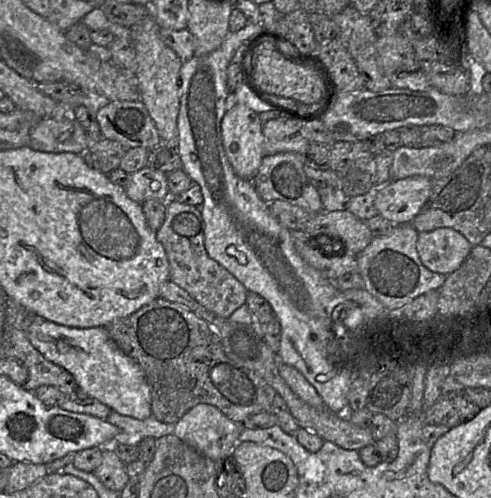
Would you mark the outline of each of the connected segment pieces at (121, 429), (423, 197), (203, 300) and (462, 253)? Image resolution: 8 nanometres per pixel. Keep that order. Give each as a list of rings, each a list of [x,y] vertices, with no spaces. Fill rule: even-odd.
[[[112,411],[105,420],[118,428],[118,433],[112,445],[127,444],[137,446],[146,437],[157,439],[165,435],[173,434],[175,429],[175,424],[162,423],[153,415],[139,420]]]
[[[410,176],[390,180],[374,193],[377,213],[393,225],[411,224],[427,202],[432,180],[425,176]]]
[[[174,198],[166,202],[166,215],[162,226],[156,231],[156,239],[165,248],[169,261],[169,280],[187,291],[198,303],[208,311],[222,318],[228,318],[243,304],[246,304],[248,290],[228,270],[209,257],[204,246],[204,221],[198,207],[180,203]]]
[[[451,228],[418,233],[416,242],[422,264],[431,272],[446,276],[462,265],[471,249],[469,241]]]

